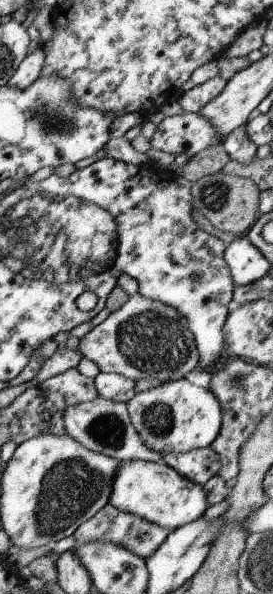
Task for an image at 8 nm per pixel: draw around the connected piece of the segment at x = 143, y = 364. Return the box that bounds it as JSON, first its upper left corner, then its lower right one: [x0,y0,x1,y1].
[78,292,199,382]

